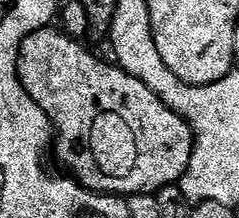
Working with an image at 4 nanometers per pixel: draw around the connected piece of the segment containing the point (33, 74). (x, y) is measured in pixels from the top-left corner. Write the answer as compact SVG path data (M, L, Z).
M47 26L36 30L31 36L24 37L22 47L18 50L18 77L26 93L34 99L36 106L40 106L40 110L44 110L44 114L50 120L52 152L58 155L59 162L67 168L63 169L73 179L77 180L83 188L88 188L90 191L99 194L119 194L118 192L126 192L125 194L149 193L151 190L166 188L170 184L178 184L188 170L188 162L192 158L192 150L194 149L194 133L190 131L190 125L181 116L177 116L159 96L152 94L152 90L148 90L148 86L144 86L144 82L132 78L132 74L128 74L124 69L118 67L117 63L93 56L82 43L81 39L68 36L57 27Z

